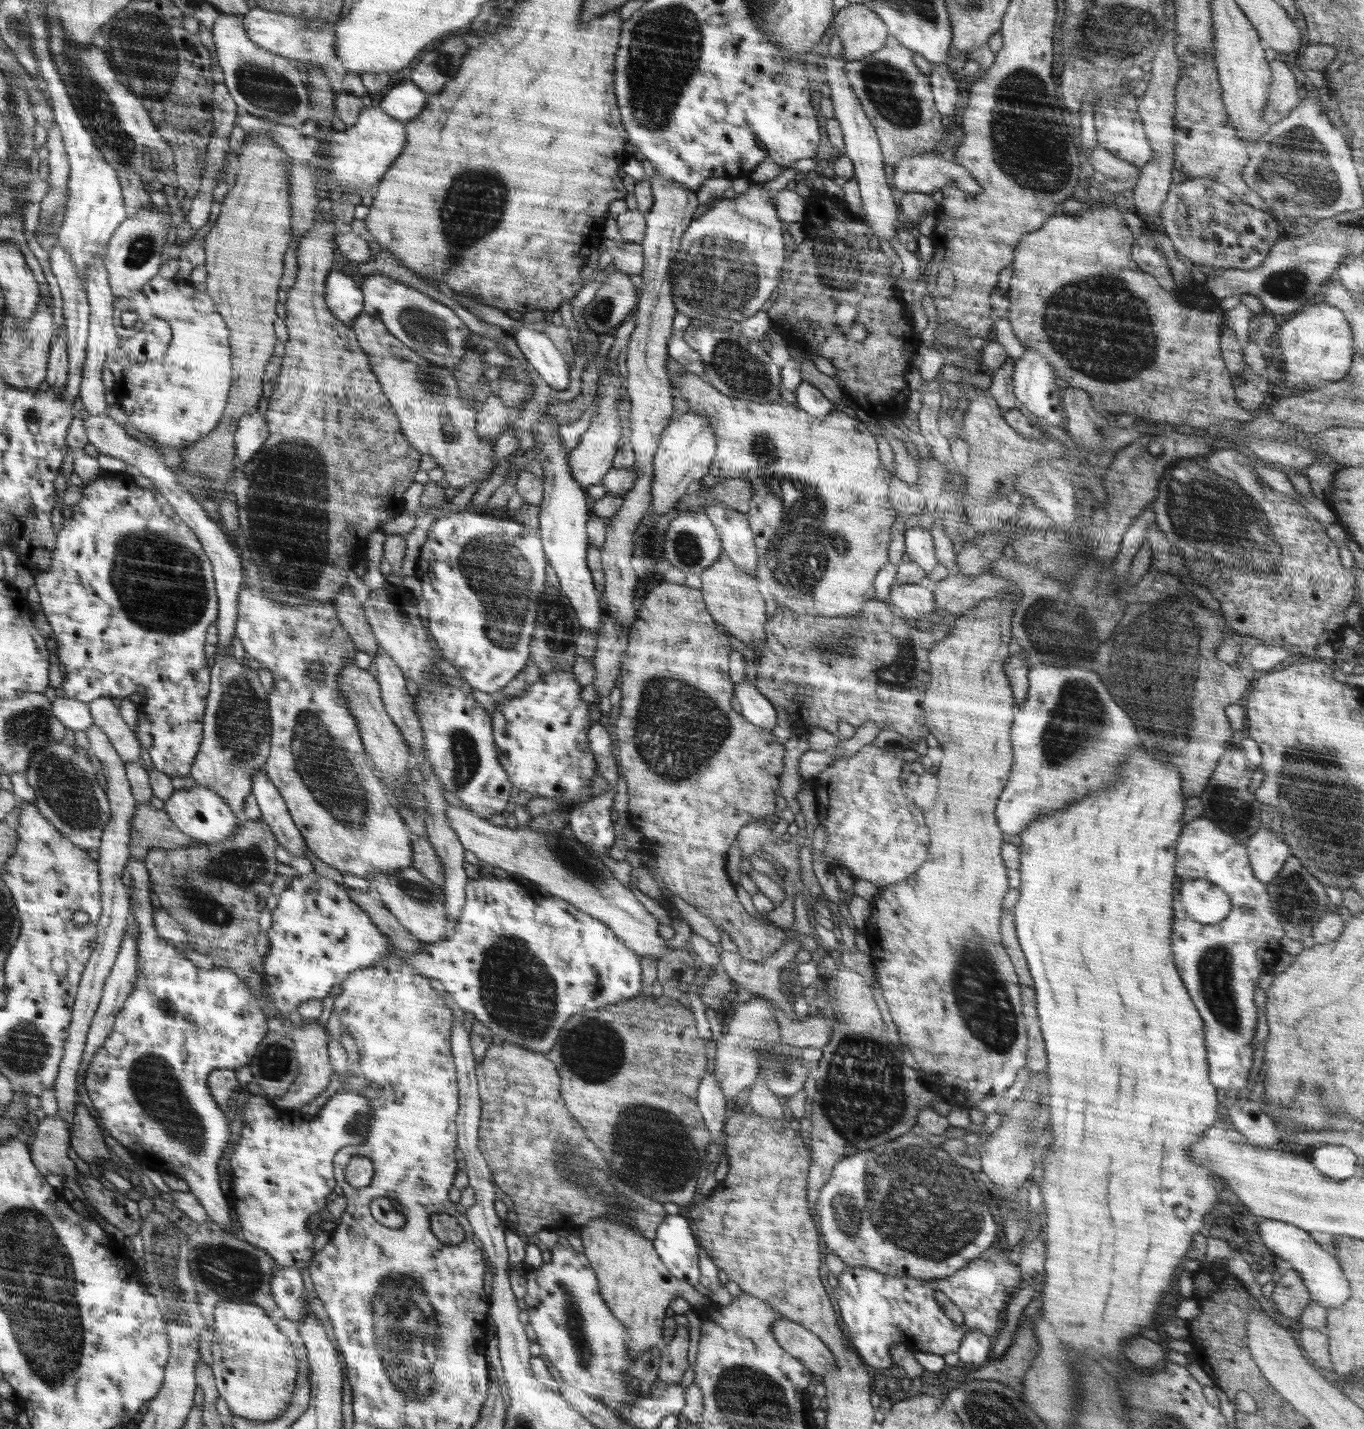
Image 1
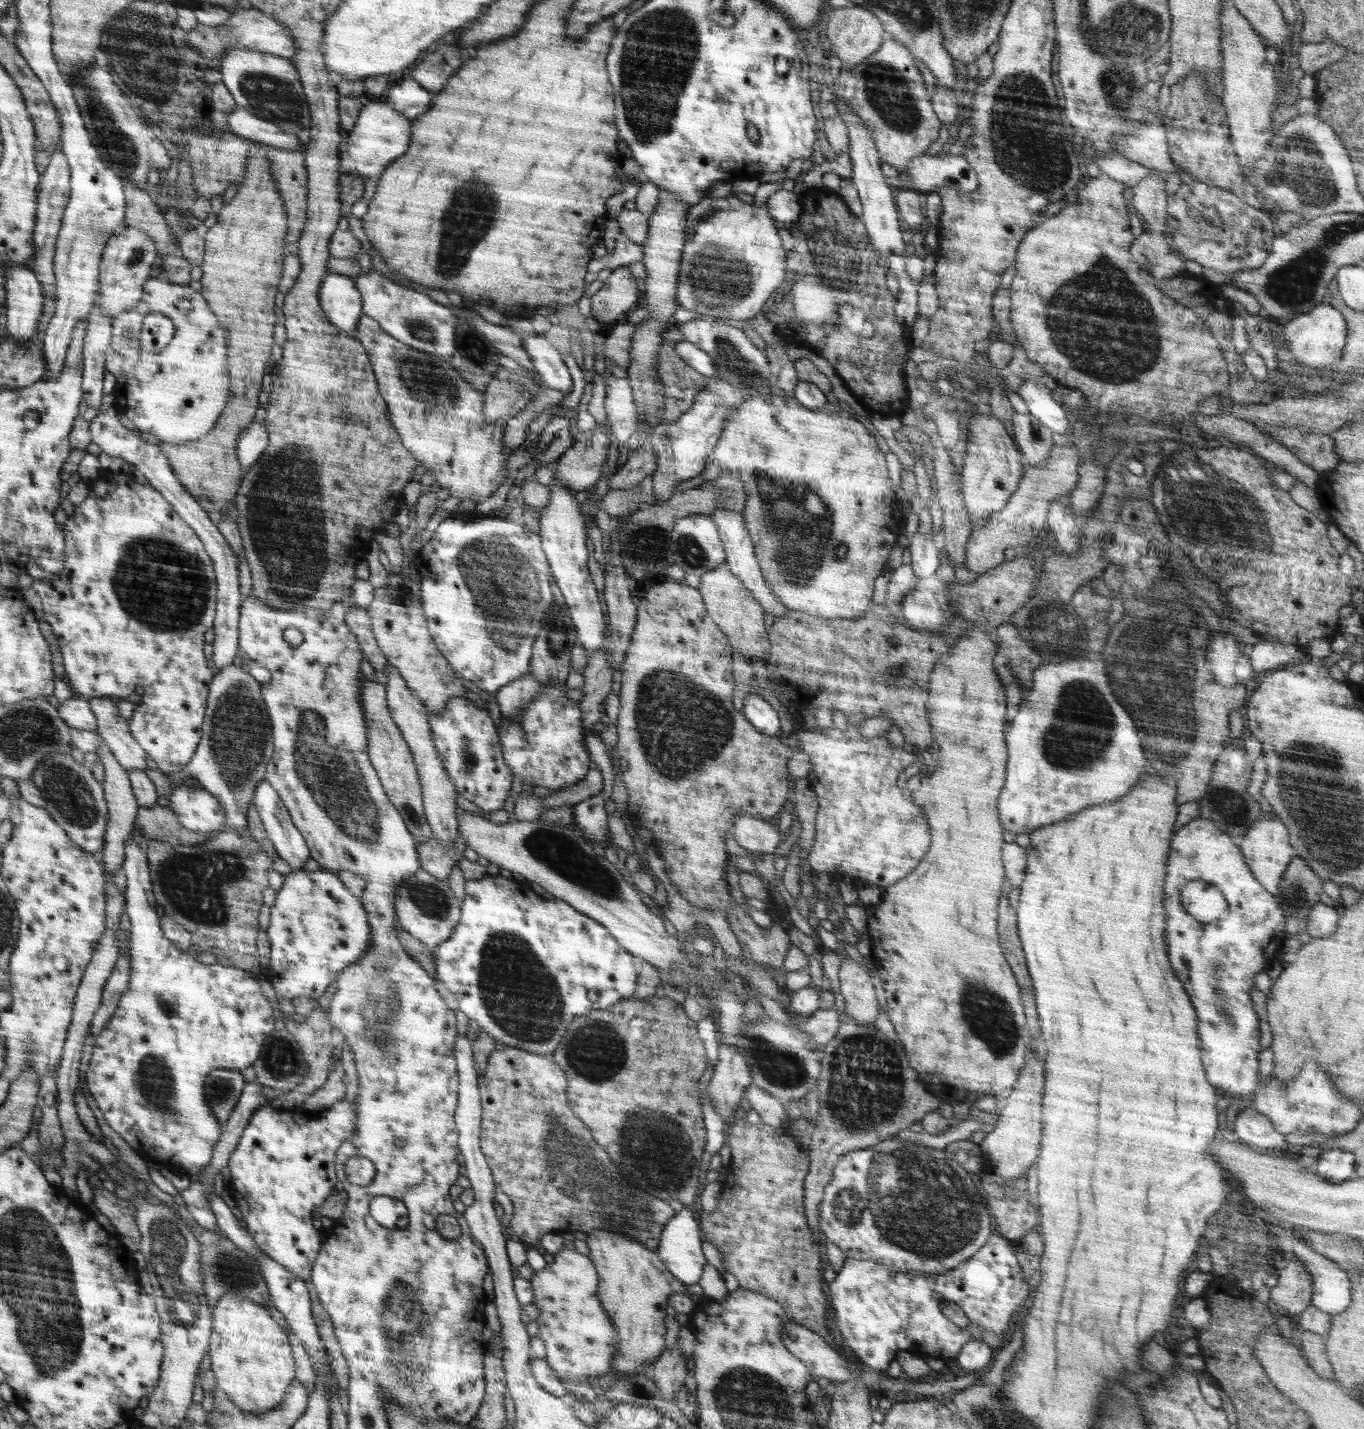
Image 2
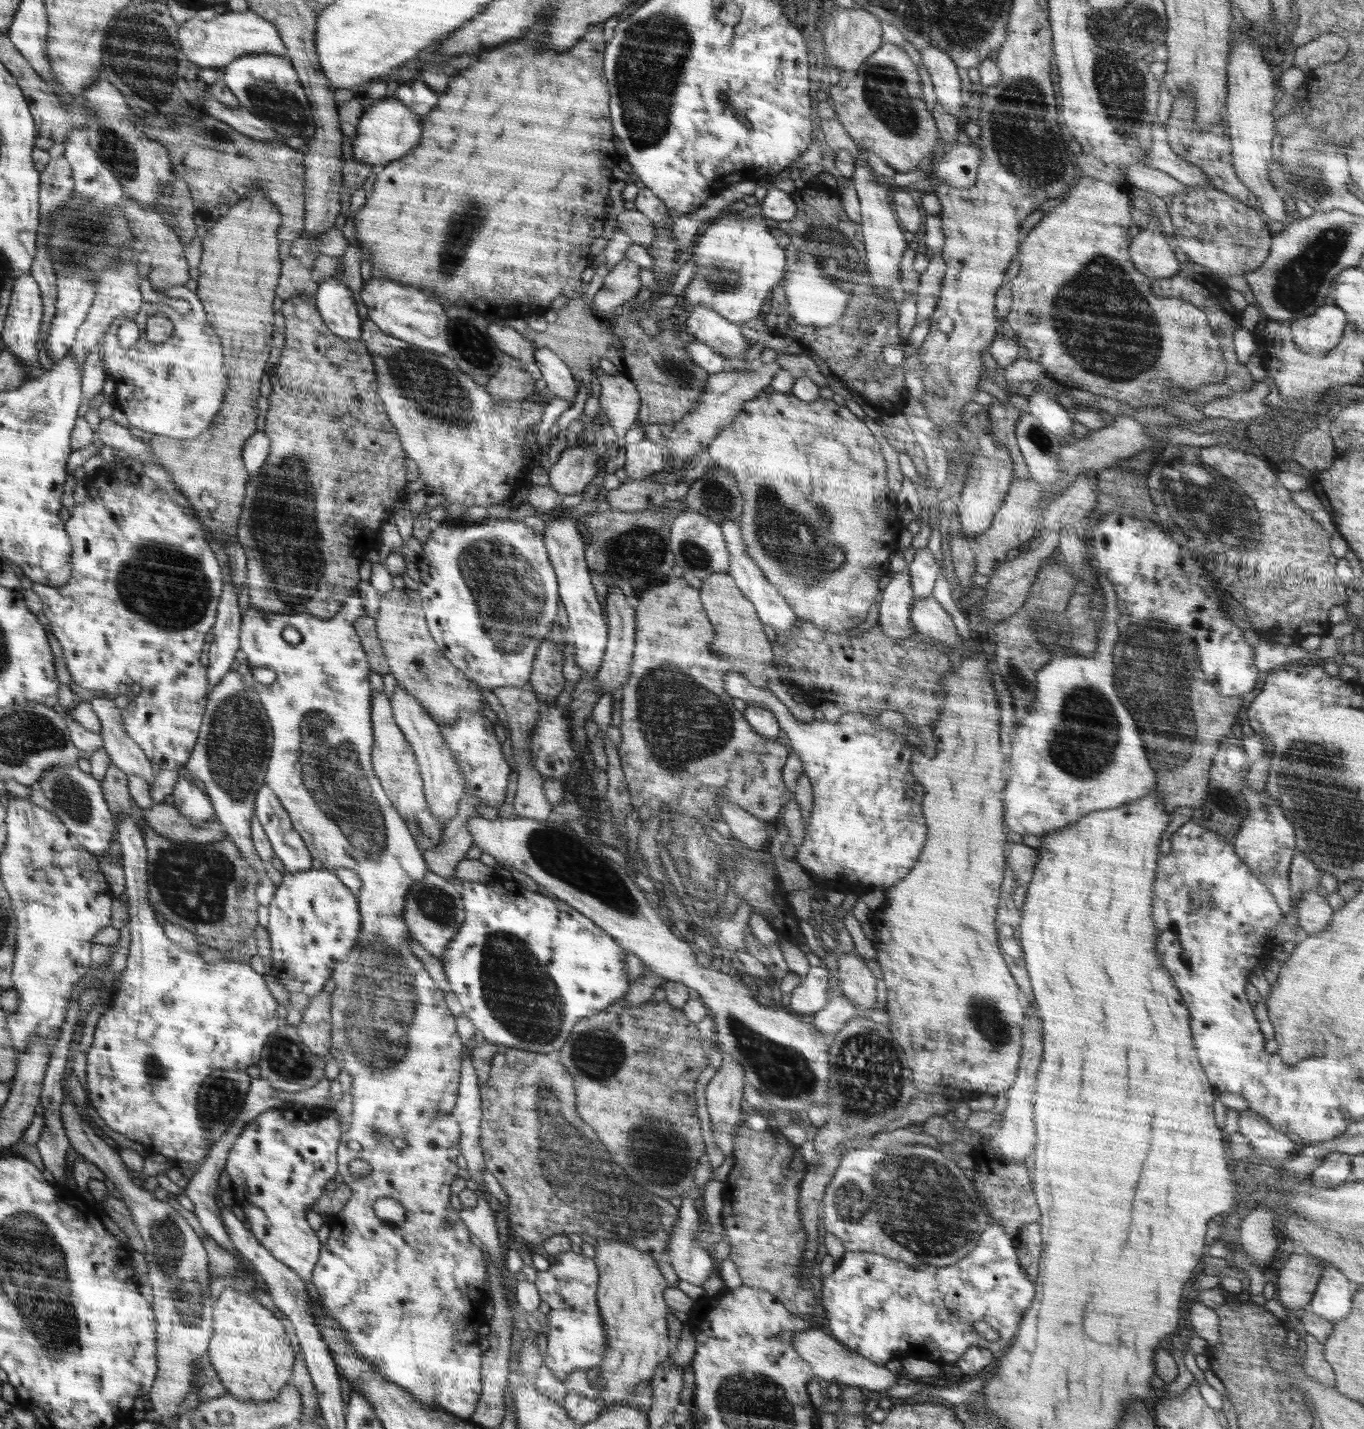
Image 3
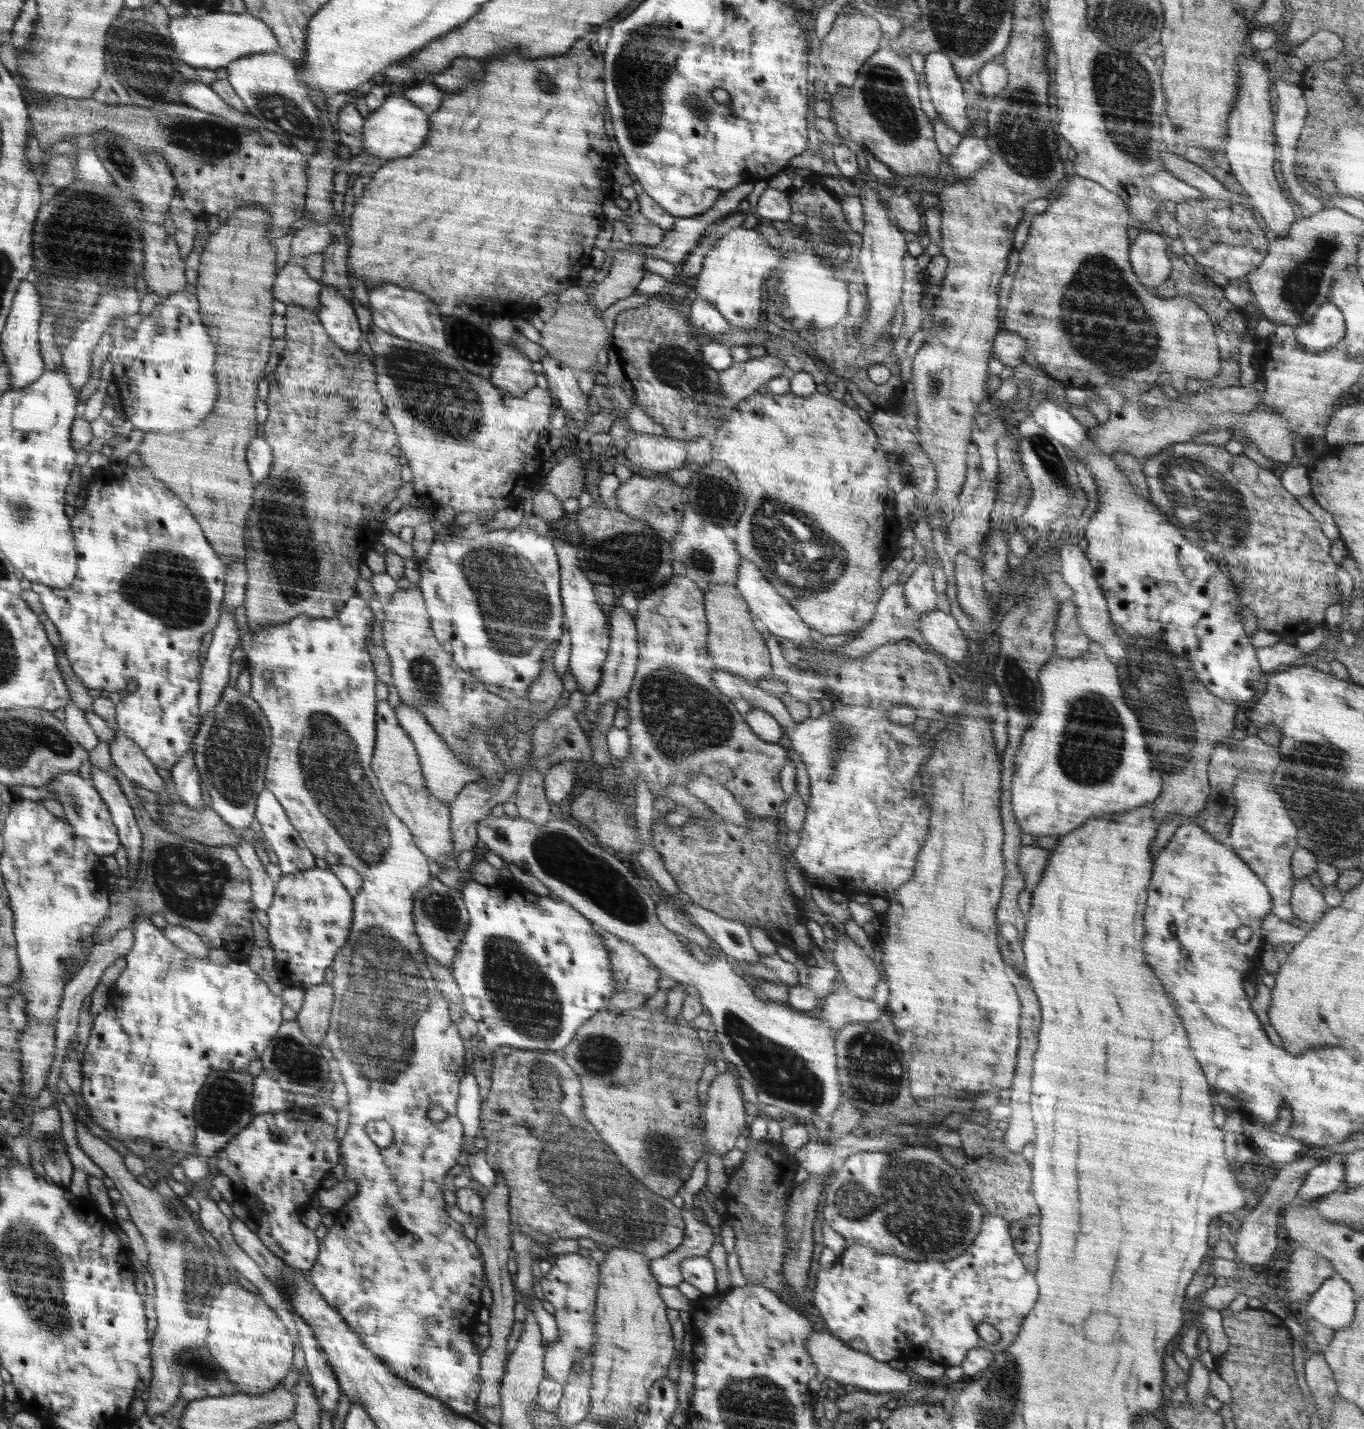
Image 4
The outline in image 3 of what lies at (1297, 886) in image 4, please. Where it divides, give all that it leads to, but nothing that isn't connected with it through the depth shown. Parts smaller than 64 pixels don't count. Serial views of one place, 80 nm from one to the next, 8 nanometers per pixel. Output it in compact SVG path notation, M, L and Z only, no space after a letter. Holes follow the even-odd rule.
M1307 890L1303 898L1294 903L1294 910L1299 914L1299 926L1307 934L1318 934L1328 928L1333 917L1332 908L1326 899L1316 890Z

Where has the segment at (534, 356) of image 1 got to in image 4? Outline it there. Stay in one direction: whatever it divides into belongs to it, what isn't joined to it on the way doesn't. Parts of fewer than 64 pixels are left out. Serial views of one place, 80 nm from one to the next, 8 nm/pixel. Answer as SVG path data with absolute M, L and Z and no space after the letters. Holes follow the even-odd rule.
M544 355L539 362L548 382L548 392L556 396L562 410L566 411L567 422L577 424L576 428L580 434L584 430L586 420L590 418L590 412L572 370L564 366L560 360L550 358L550 355Z

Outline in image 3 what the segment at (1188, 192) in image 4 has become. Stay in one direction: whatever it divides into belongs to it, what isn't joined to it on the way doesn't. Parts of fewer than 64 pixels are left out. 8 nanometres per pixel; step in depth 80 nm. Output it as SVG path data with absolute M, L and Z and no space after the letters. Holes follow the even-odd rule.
M1130 166L1126 167L1127 183L1148 191L1157 197L1163 196L1178 196L1180 192L1184 192L1186 186L1175 180L1172 176L1165 174L1164 172L1156 170L1156 168L1150 168L1146 166Z

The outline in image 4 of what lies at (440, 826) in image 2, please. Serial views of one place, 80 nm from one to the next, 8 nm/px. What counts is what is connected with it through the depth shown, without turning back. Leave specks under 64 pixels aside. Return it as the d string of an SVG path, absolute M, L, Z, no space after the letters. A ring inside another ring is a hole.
M398 704L395 709L395 715L399 719L399 723L408 732L413 741L418 755L422 762L422 775L426 778L427 787L443 804L451 806L453 800L461 793L461 790L468 784L477 782L480 778L480 772L466 768L457 754L444 742L444 739L432 728L432 725L424 718L424 715L412 706L406 704Z

